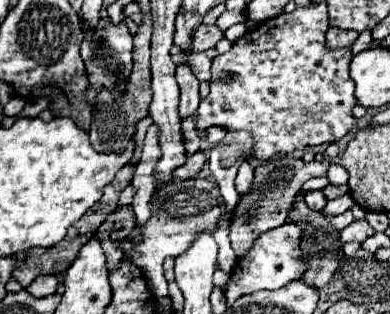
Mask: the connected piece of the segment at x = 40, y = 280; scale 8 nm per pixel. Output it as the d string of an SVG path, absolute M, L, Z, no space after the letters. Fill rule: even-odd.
M40 275L32 281L28 291L34 297L46 297L50 293L56 293L56 287L58 287L58 277L56 275Z

